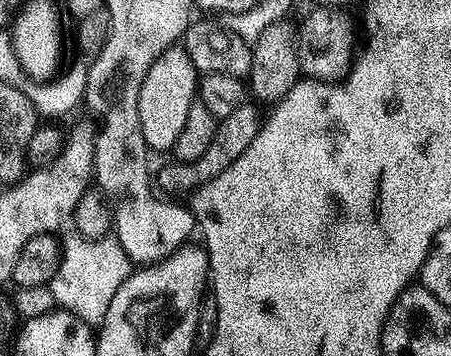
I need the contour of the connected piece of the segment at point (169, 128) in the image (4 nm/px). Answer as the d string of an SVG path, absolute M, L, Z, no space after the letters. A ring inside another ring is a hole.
M185 46L164 49L164 53L152 61L152 69L148 69L144 85L140 85L140 129L151 152L173 152L176 137L184 130L188 108L196 101L199 82L200 72L192 65L192 57L188 57Z

